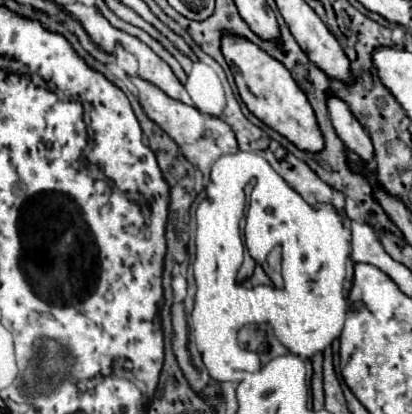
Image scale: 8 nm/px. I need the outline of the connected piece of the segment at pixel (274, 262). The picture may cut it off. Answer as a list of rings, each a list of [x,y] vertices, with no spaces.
[[[277,245],[269,253],[267,261],[263,263],[263,269],[265,269],[265,273],[269,275],[269,279],[273,281],[275,287],[283,287],[283,277],[281,277],[281,245]]]

